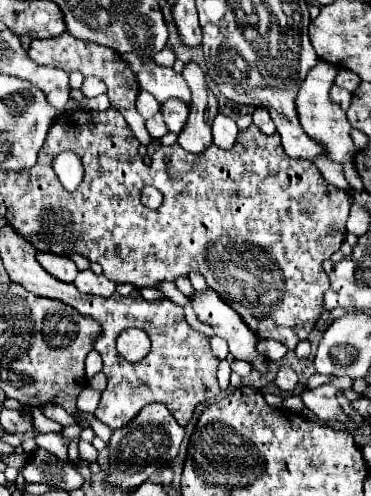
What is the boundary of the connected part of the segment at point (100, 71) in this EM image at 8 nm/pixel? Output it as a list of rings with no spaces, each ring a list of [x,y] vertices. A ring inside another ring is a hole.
[[[63,33],[59,37],[51,37],[51,39],[35,39],[29,47],[29,57],[39,63],[39,65],[47,65],[47,67],[57,67],[57,69],[63,69],[67,73],[71,71],[81,71],[85,77],[87,75],[93,75],[93,77],[99,77],[105,85],[107,85],[107,95],[109,95],[109,101],[111,101],[111,107],[117,109],[125,121],[129,123],[131,131],[135,133],[135,137],[143,143],[143,145],[149,145],[151,137],[145,129],[145,119],[137,113],[135,109],[135,99],[139,95],[139,85],[137,81],[133,79],[133,73],[131,69],[125,65],[125,61],[121,59],[121,55],[105,45],[97,45],[97,43],[85,43],[83,39],[77,39],[77,37],[71,37],[69,33]]]

